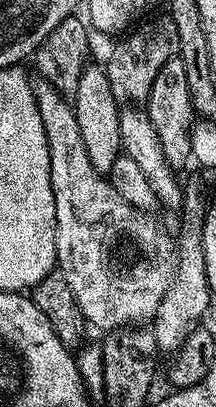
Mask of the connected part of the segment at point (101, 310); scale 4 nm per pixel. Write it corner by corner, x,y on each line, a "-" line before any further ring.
43,78
37,79
34,87
36,89
38,112
42,114
42,126
46,130
46,146
50,150
50,182
54,190
54,206
56,207
56,268
58,269
59,275
64,276
66,283
70,285
70,290
74,294
74,302
78,302
85,321
91,327
93,324
94,327
101,328
101,333
112,334
117,330
128,330
133,326
147,325
149,322
155,320
159,304
166,296
166,292
170,289
171,284
175,282
177,241
174,239
173,233
168,233
152,217
152,214
149,214
143,208
134,207
124,197
123,192
119,192
116,189
115,183
105,173
98,171
94,166
94,162
90,162
90,154
86,154
86,142
82,139
82,130
78,127
78,118
76,117
73,101
58,90
54,90
54,86
48,84

